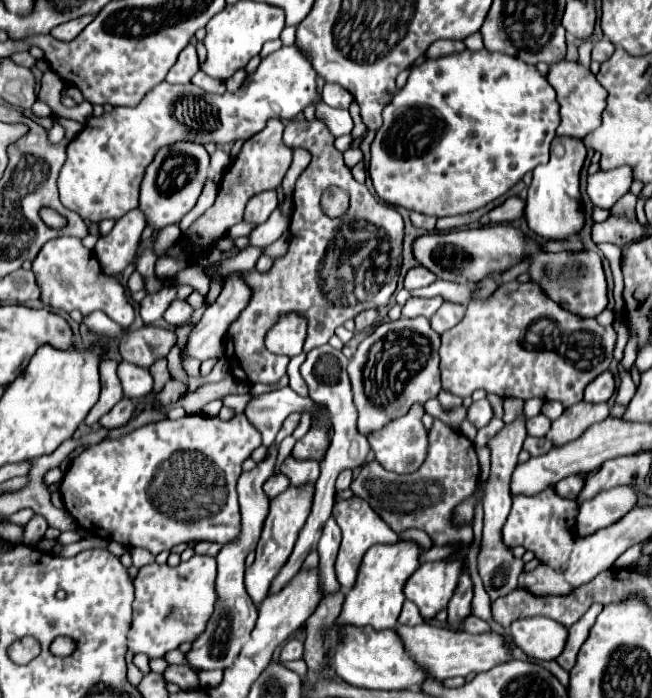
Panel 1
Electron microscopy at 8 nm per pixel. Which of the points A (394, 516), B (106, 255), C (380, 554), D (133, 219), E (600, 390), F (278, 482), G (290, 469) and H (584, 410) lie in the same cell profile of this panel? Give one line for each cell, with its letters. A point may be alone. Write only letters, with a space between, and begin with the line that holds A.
A
B D
C
E
F
G
H

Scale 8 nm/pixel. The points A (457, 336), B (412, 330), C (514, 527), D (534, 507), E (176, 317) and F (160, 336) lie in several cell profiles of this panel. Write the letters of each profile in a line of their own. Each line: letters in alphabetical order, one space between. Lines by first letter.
A
B
C D
E
F

